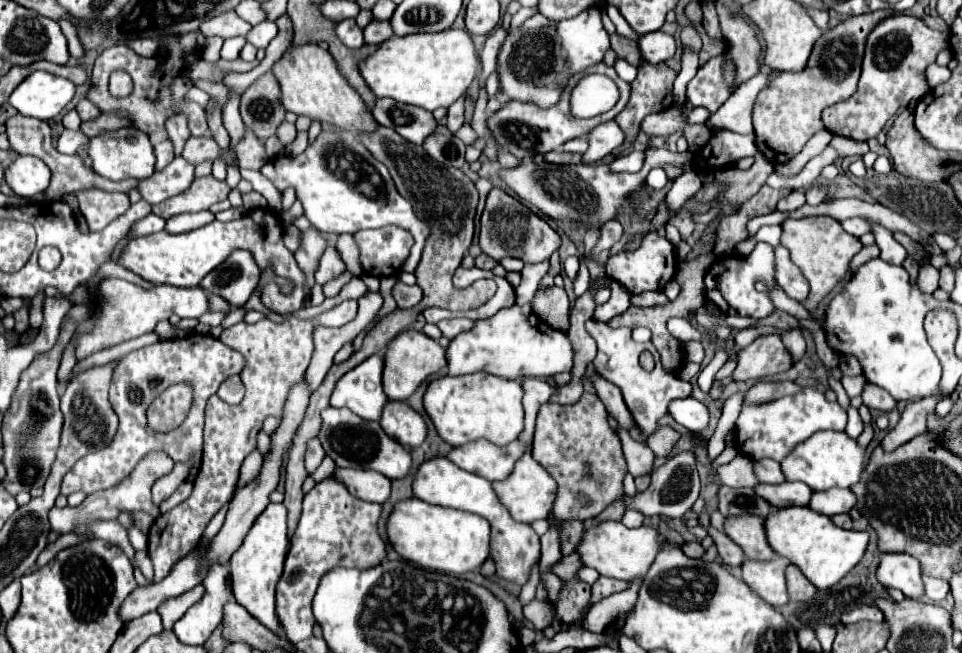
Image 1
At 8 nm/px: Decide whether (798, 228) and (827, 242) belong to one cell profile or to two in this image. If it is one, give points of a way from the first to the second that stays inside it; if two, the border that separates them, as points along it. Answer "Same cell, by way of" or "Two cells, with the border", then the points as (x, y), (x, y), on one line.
Same cell, by way of (815, 234)

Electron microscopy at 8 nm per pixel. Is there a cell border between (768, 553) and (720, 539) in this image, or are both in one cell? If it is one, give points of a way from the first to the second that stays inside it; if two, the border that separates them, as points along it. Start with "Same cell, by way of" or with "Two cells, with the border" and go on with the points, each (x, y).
Two cells, with the border (725, 532), (725, 535), (731, 541), (734, 541), (743, 549), (746, 559)

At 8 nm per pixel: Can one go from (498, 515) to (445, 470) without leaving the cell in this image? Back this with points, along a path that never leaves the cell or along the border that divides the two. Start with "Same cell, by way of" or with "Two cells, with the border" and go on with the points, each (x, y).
Same cell, by way of (476, 487)

